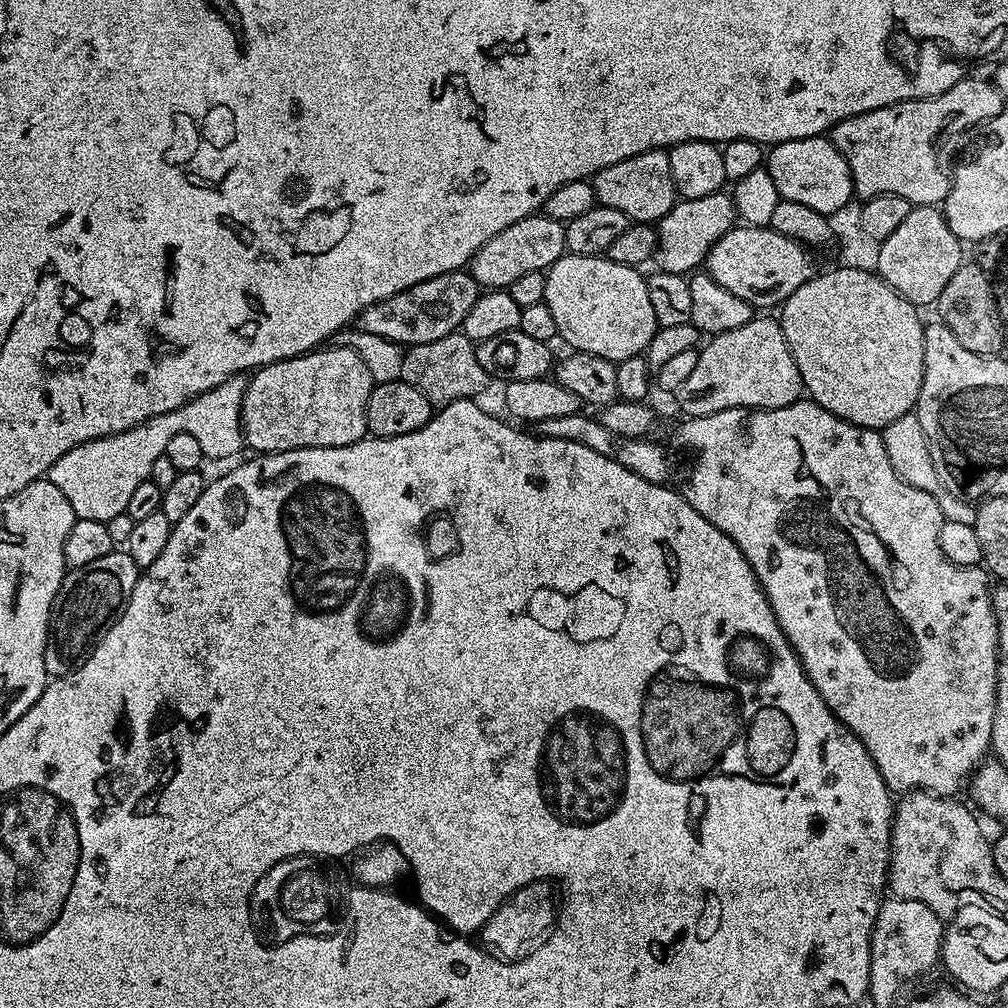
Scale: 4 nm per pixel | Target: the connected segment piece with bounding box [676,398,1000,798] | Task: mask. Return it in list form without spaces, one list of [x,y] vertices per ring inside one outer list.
[[[801,398],[794,401],[790,406],[782,406],[781,408],[731,408],[730,410],[718,410],[718,414],[694,416],[685,419],[683,422],[685,424],[676,432],[676,440],[682,447],[689,448],[696,455],[696,461],[693,462],[692,469],[688,472],[688,481],[685,482],[684,488],[682,487],[682,494],[686,498],[686,502],[690,502],[690,506],[694,506],[694,510],[698,510],[698,514],[702,514],[702,518],[706,518],[706,522],[718,526],[718,530],[722,530],[722,534],[726,534],[726,538],[733,540],[738,546],[738,550],[742,550],[746,562],[750,562],[750,566],[754,570],[762,590],[768,596],[768,601],[774,610],[776,621],[782,630],[782,634],[796,651],[800,665],[804,667],[804,673],[808,675],[810,682],[826,702],[826,706],[866,746],[866,750],[870,754],[870,758],[874,758],[874,762],[878,766],[878,770],[882,774],[889,792],[893,794],[907,794],[919,790],[931,792],[933,796],[955,797],[957,795],[956,791],[963,784],[965,787],[969,783],[970,777],[980,767],[985,757],[989,755],[992,746],[992,727],[994,726],[994,714],[996,713],[996,671],[1000,665],[1000,628],[996,624],[996,615],[992,605],[992,588],[990,583],[988,584],[988,580],[990,581],[989,573],[980,566],[967,569],[951,564],[946,558],[946,554],[942,554],[942,550],[938,546],[938,530],[945,521],[944,515],[940,513],[939,499],[926,494],[926,490],[918,490],[914,486],[902,482],[898,478],[898,474],[894,474],[894,466],[890,466],[890,458],[886,458],[886,446],[884,445],[883,435],[877,429],[863,428],[857,424],[846,422],[842,418],[830,414],[830,410],[826,410],[821,404],[814,403],[811,398]]]

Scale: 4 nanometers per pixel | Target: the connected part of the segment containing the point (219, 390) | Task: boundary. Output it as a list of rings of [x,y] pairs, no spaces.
[[[243,375],[231,376],[209,392],[198,394],[178,410],[170,410],[170,414],[158,414],[125,432],[74,446],[50,466],[46,478],[62,490],[77,520],[107,522],[110,518],[118,518],[118,514],[127,512],[135,488],[151,477],[154,462],[163,456],[174,434],[194,434],[198,446],[202,446],[202,454],[209,461],[228,460],[239,454],[240,448],[245,447],[240,411],[247,388],[248,380]]]

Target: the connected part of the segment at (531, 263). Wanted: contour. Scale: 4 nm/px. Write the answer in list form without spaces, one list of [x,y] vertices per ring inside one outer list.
[[[537,214],[514,222],[514,226],[506,226],[502,234],[494,234],[490,242],[486,242],[473,254],[470,271],[481,289],[508,290],[522,275],[551,268],[552,263],[565,255],[565,252],[564,224],[549,216]]]

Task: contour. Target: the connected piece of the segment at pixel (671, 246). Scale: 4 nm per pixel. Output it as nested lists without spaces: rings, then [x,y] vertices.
[[[727,191],[706,194],[706,198],[677,199],[676,205],[655,225],[655,267],[679,276],[695,273],[699,269],[696,267],[707,261],[714,242],[718,242],[718,238],[725,236],[737,224],[736,207]]]

